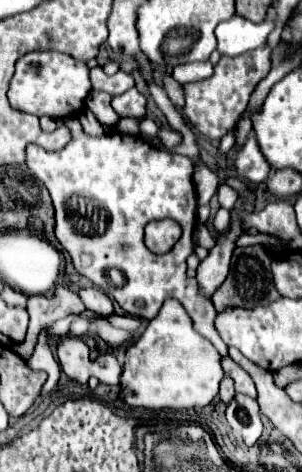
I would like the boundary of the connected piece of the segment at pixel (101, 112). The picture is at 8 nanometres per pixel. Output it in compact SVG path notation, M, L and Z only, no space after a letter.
M91 90L91 96L87 98L87 106L95 112L97 120L101 124L109 124L109 126L113 126L113 124L119 122L119 116L111 108L111 98L113 98L111 94L101 92L101 90Z

